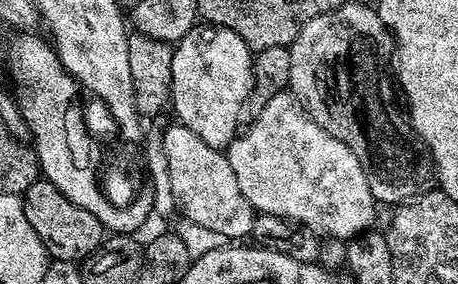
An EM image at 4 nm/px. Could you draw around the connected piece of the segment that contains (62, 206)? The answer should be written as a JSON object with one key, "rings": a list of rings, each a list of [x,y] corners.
{"rings":[[[46,179],[35,180],[24,193],[22,193],[26,222],[34,226],[34,234],[42,238],[44,248],[52,260],[71,260],[82,262],[90,254],[100,249],[106,239],[106,230],[90,214],[90,210],[82,210],[82,206],[74,206],[58,186],[54,186]]]}

